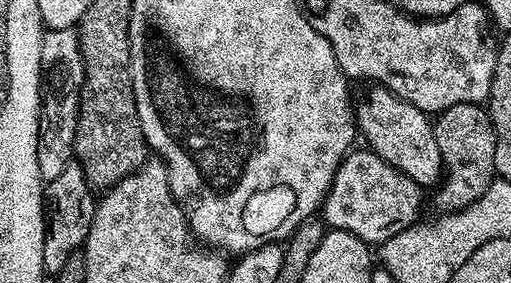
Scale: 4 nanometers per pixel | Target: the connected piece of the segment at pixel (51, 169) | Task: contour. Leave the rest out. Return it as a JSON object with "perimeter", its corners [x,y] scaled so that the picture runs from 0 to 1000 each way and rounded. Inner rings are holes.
{"perimeter":[[[94,102],[82,138],[78,198],[78,473],[74,477],[74,604],[78,636],[92,647],[114,618],[145,555],[149,428],[157,417],[157,311],[164,290],[164,212],[155,127],[139,102]]]}

